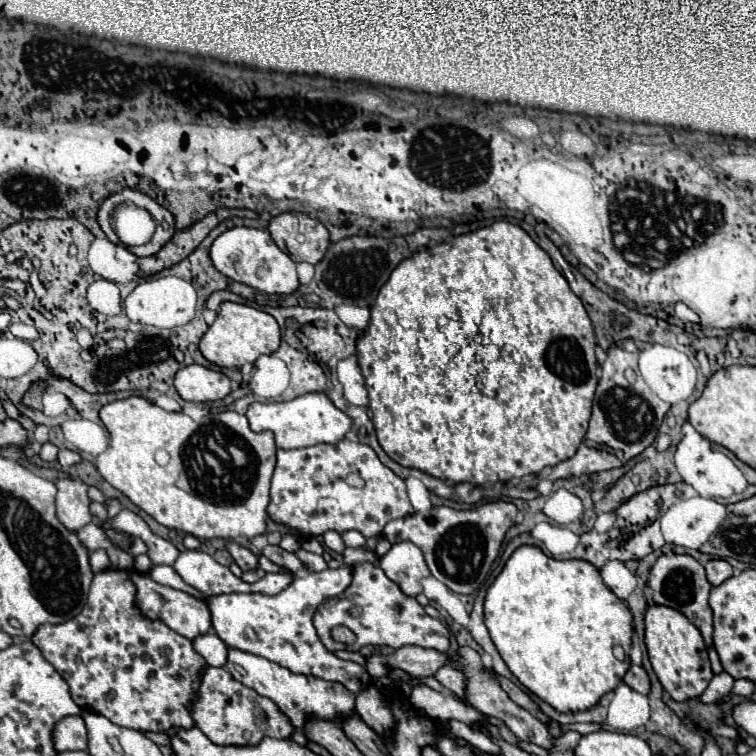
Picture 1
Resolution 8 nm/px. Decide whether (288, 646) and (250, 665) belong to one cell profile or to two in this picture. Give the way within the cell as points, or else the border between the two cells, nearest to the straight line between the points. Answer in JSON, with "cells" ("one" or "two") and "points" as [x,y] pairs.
{"cells":"two","points":[[229,648],[241,649],[243,652],[261,656],[261,658],[276,662],[294,673],[317,676],[317,678],[331,681]]}

